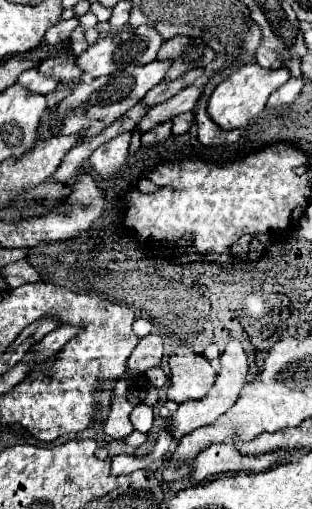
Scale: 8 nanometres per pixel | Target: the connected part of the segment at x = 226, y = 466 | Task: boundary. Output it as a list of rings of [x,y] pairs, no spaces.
[[[226,442],[210,444],[202,452],[198,452],[196,458],[190,462],[192,464],[190,479],[195,484],[210,476],[224,476],[238,472],[258,474],[276,464],[278,458],[284,454],[286,452],[270,452],[266,456],[240,456],[232,444]]]

